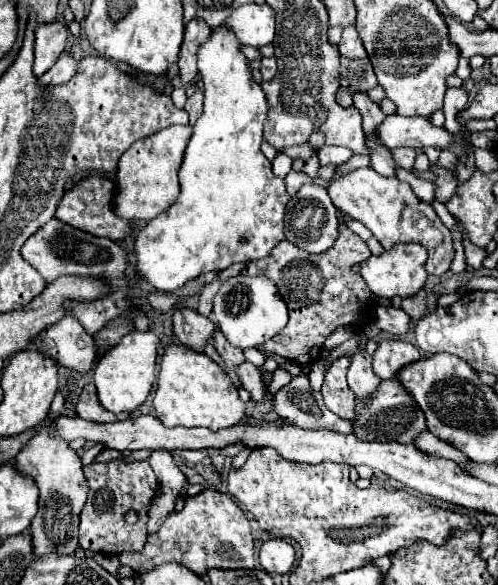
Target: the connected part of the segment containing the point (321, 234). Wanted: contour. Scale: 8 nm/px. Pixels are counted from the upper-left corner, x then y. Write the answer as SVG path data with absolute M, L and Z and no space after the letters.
M303 185L299 189L299 193L295 197L291 197L289 203L287 203L287 209L285 209L285 237L291 243L299 245L301 249L305 249L309 253L327 251L339 235L337 225L339 225L337 223L337 209L335 209L327 189L323 189L323 187Z

